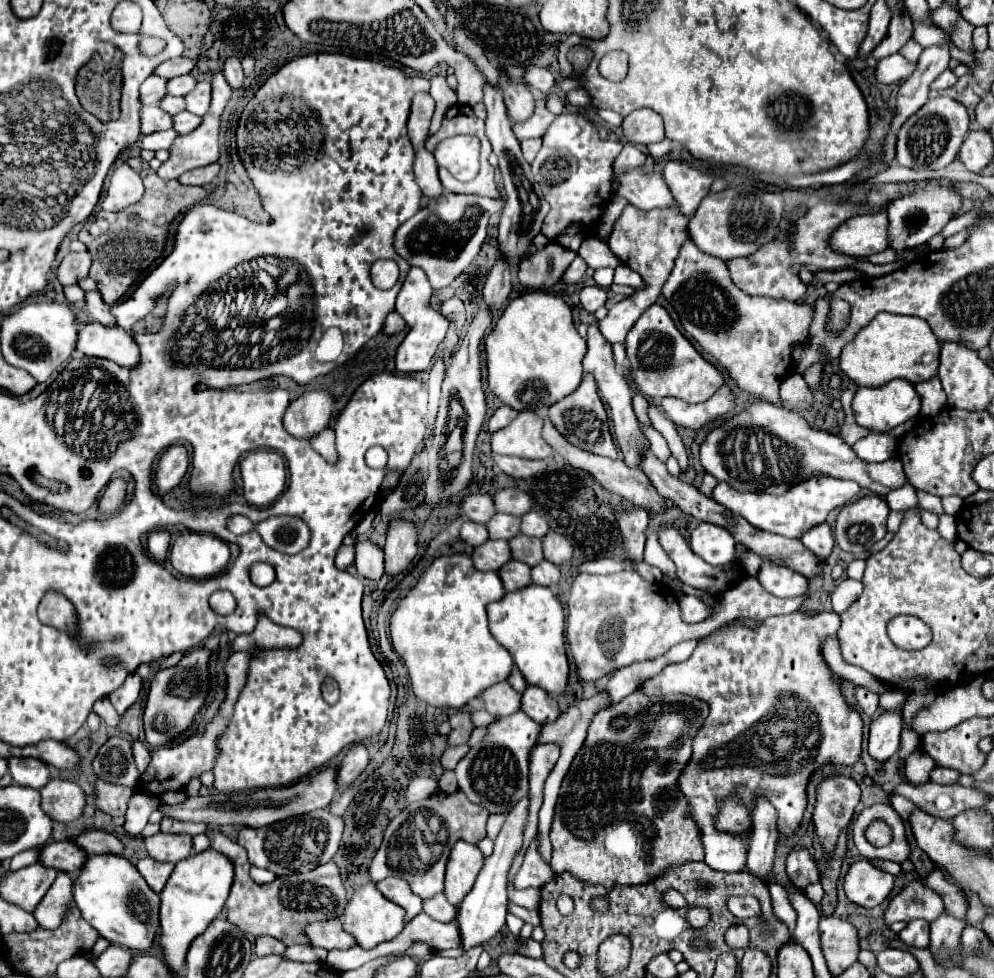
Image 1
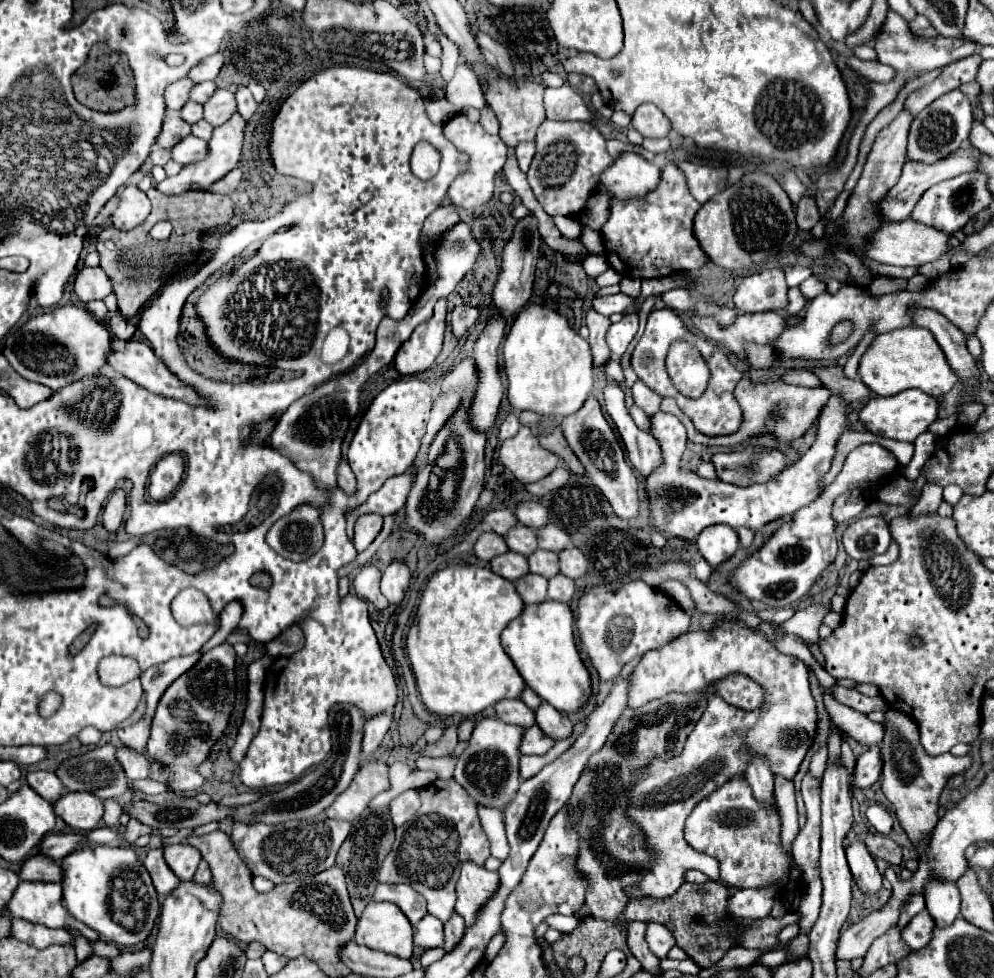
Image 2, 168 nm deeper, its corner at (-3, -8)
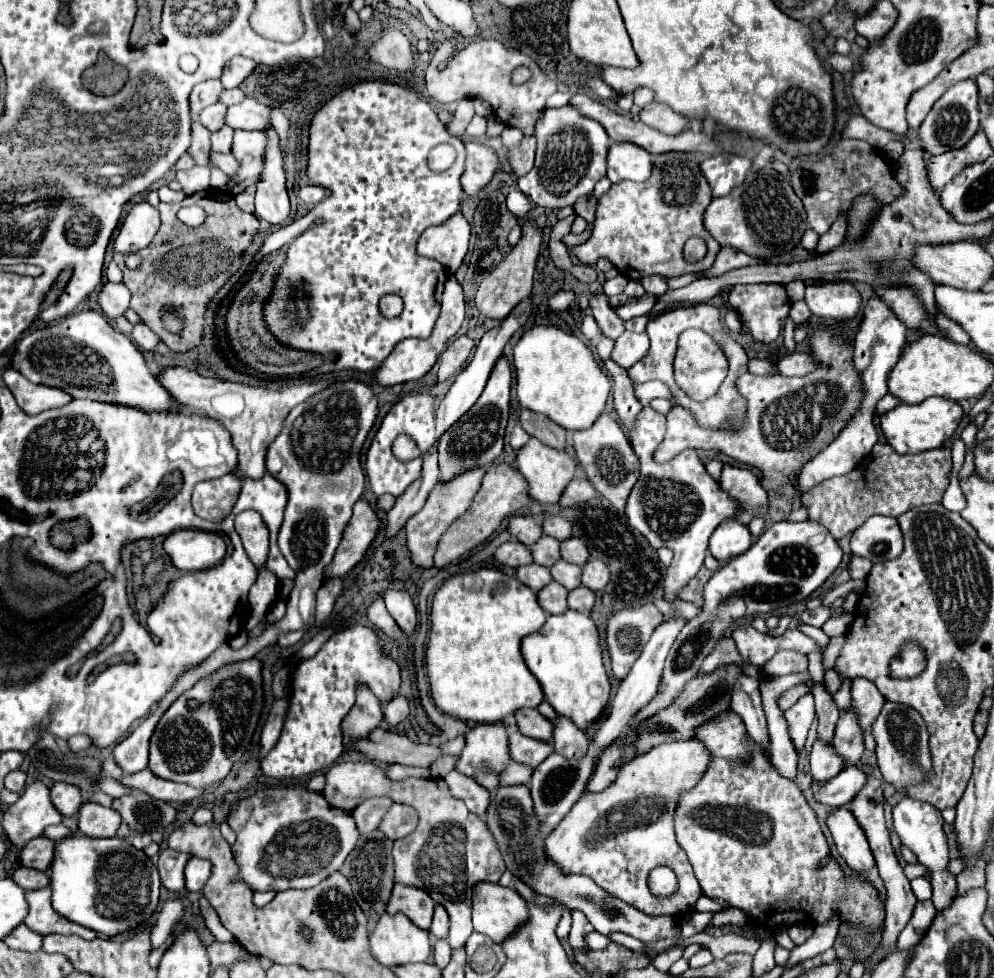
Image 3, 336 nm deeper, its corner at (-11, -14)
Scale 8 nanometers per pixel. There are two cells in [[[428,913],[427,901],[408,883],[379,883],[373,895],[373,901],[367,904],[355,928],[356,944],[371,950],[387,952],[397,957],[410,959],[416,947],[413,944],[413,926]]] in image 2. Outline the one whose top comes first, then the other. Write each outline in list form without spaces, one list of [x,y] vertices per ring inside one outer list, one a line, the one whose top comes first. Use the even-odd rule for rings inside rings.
[[[379,883],[375,888],[373,901],[396,904],[412,926],[429,914],[424,896],[416,892],[408,883]]]
[[[370,901],[367,904],[361,918],[357,919],[353,941],[405,959],[410,959],[416,952],[413,926],[404,912],[391,902]]]

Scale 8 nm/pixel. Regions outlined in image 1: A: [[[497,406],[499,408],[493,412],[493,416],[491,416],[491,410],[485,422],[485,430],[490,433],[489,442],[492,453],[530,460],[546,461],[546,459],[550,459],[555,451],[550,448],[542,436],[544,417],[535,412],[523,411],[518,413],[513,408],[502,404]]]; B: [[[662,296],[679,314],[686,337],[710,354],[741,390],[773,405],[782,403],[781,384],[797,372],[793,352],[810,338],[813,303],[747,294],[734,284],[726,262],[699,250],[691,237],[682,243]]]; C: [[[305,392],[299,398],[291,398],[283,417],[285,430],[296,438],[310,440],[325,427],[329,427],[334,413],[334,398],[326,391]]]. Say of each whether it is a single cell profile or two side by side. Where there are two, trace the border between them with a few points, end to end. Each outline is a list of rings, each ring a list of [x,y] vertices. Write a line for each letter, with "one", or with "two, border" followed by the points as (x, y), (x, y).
A: two, border (517, 412), (516, 416), (507, 425), (497, 429), (490, 435)
B: one
C: one

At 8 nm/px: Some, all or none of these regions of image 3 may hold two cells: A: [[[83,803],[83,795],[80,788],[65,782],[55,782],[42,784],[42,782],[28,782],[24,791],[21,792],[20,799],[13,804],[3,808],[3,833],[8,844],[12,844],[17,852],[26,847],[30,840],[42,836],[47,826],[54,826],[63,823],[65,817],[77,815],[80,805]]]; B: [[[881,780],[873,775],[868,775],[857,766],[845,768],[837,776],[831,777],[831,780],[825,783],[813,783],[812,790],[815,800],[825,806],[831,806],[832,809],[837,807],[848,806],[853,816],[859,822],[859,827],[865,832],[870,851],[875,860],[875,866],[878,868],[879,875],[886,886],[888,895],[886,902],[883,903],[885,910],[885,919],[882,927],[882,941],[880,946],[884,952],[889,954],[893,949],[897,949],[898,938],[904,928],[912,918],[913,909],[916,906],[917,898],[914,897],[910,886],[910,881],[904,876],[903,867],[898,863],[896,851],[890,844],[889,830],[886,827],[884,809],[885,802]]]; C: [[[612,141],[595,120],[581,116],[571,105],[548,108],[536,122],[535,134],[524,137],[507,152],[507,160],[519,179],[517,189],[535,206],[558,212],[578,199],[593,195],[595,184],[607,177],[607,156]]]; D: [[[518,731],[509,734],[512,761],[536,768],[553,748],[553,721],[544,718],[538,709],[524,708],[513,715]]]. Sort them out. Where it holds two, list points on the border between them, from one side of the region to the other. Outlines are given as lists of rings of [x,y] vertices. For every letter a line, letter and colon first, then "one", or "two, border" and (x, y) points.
A: two, border (49, 786), (51, 803), (64, 817)
B: two, border (868, 775), (864, 785), (847, 805)
C: two, border (533, 136), (536, 140), (534, 163), (525, 174), (519, 177)
D: two, border (518, 731), (530, 738), (551, 742)

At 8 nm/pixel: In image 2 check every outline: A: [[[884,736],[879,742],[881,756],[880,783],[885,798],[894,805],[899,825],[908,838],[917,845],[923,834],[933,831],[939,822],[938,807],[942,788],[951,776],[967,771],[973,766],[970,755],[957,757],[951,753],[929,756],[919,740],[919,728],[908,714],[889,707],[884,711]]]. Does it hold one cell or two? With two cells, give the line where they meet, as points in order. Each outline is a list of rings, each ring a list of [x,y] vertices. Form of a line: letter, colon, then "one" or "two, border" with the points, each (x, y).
A: one

